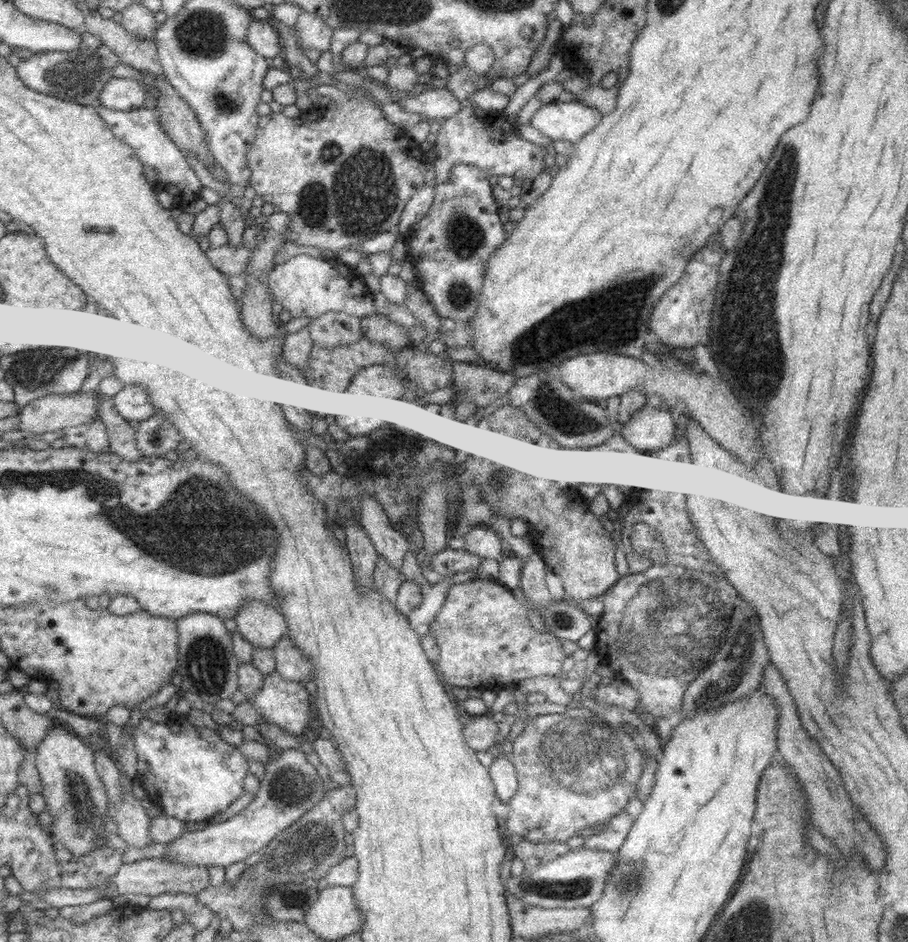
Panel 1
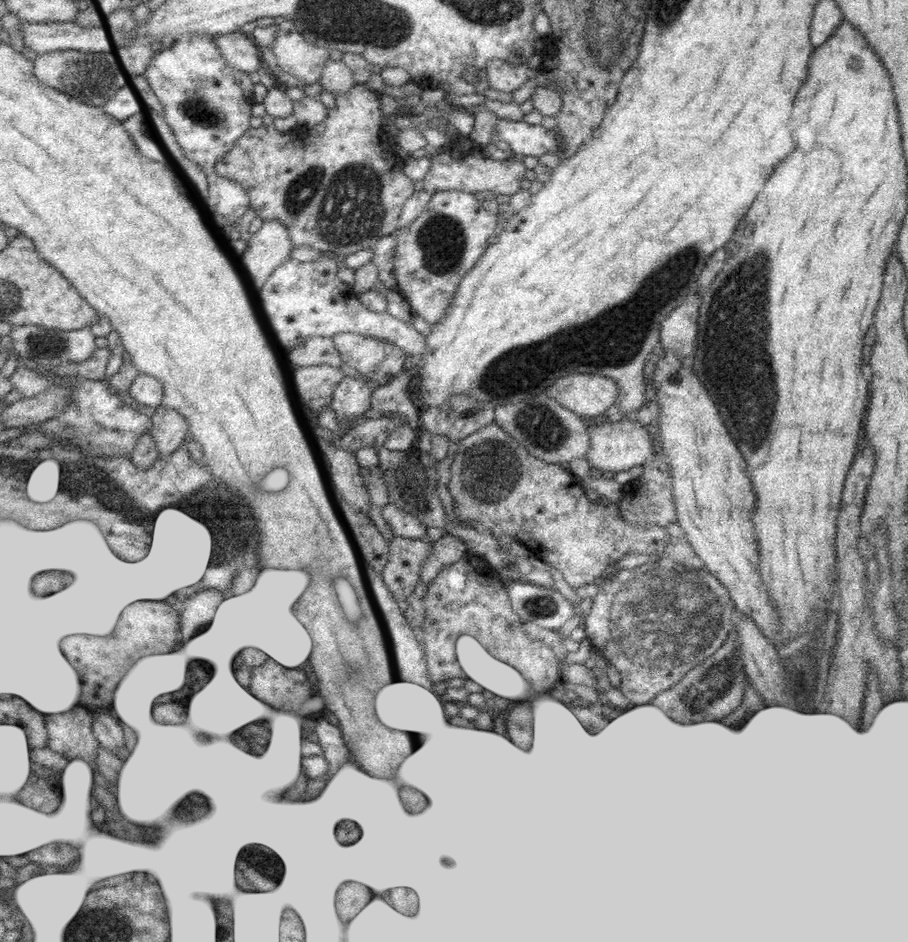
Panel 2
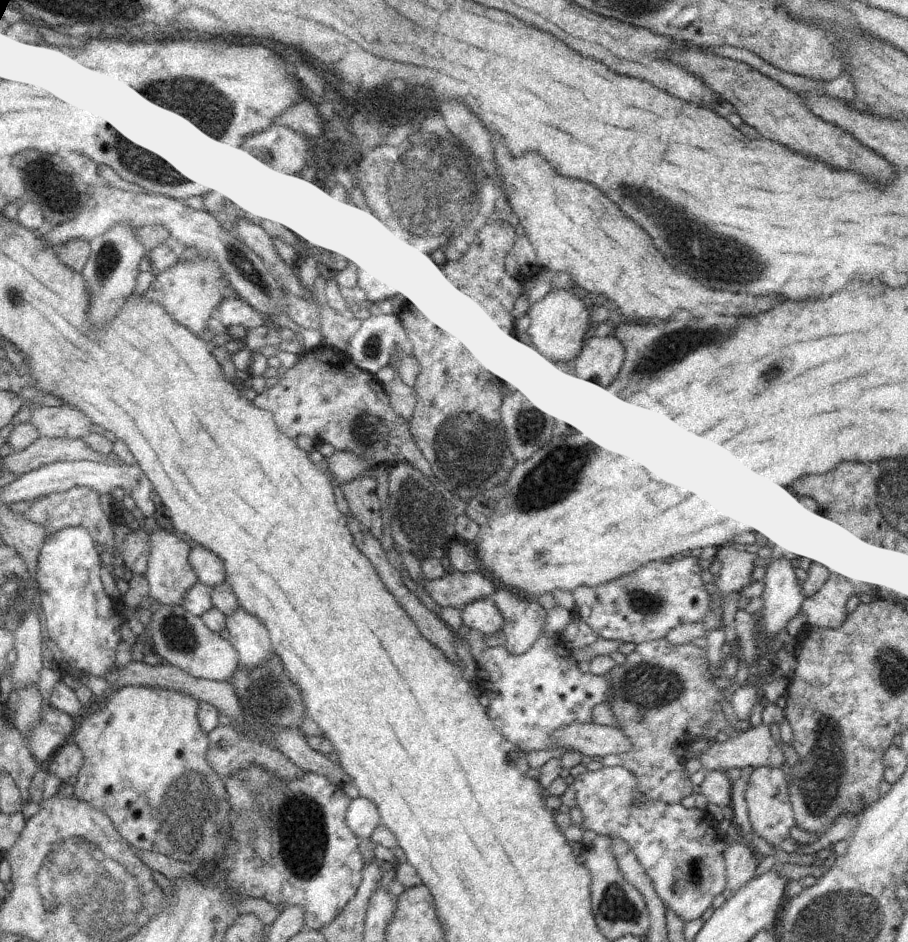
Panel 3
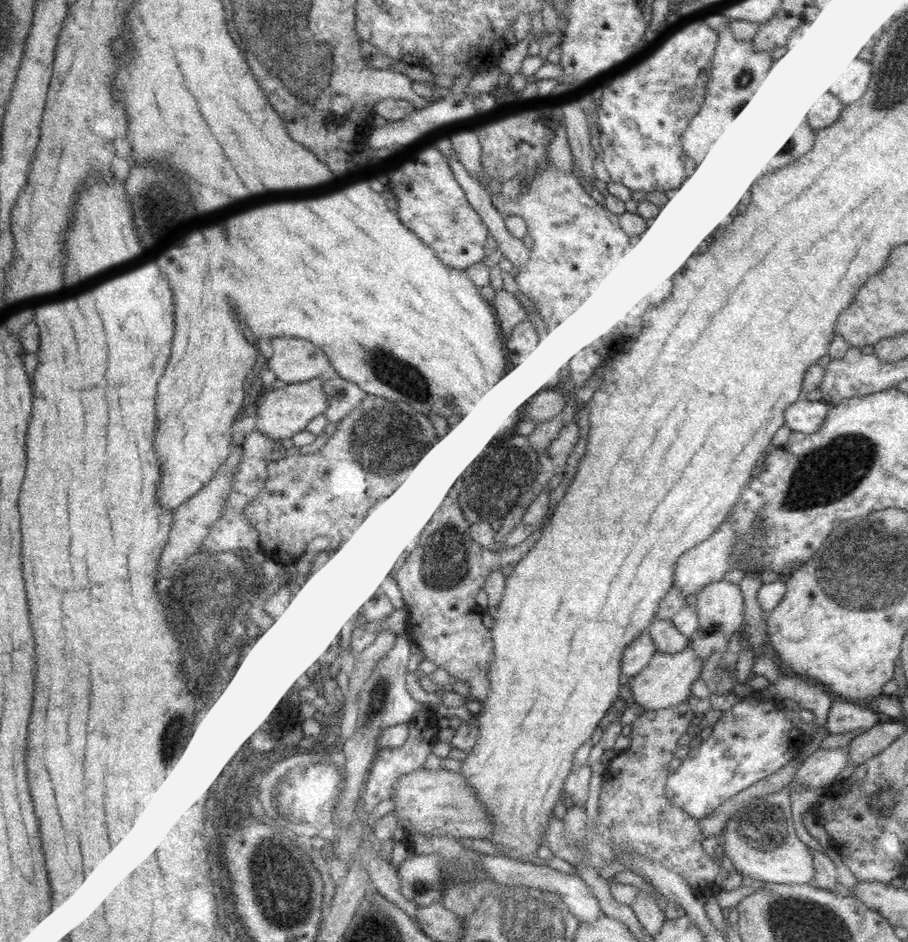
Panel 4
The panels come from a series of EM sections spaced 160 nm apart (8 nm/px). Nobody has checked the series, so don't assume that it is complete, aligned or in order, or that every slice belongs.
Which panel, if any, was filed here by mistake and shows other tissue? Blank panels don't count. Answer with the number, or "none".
none

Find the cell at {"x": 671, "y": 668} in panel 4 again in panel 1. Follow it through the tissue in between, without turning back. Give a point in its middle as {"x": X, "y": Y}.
{"x": 287, "y": 705}

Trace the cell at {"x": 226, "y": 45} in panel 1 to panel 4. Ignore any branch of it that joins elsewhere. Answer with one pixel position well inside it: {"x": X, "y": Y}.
{"x": 641, "y": 120}

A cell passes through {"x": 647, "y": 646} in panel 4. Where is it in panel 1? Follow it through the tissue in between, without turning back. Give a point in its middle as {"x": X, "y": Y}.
{"x": 291, "y": 664}

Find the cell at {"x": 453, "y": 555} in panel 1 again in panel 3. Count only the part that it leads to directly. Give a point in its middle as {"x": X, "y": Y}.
{"x": 359, "y": 495}

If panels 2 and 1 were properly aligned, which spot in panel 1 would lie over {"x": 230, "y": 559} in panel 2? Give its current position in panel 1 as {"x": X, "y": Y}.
{"x": 220, "y": 569}

